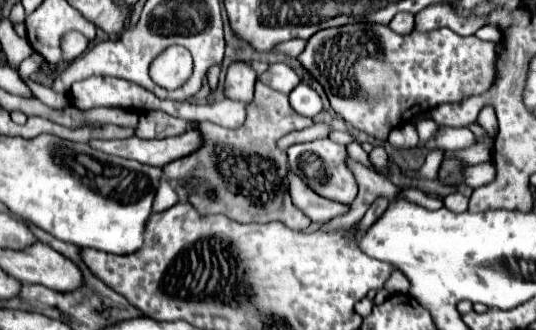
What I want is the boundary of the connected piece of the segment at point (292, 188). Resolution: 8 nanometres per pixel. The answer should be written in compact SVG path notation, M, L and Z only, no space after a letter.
M287 173L289 179L289 193L291 199L295 203L295 207L299 207L311 221L317 223L327 223L329 219L345 213L349 209L349 205L337 203L337 201L329 201L325 197L319 197L317 193L313 193L313 189L309 189L295 173Z

